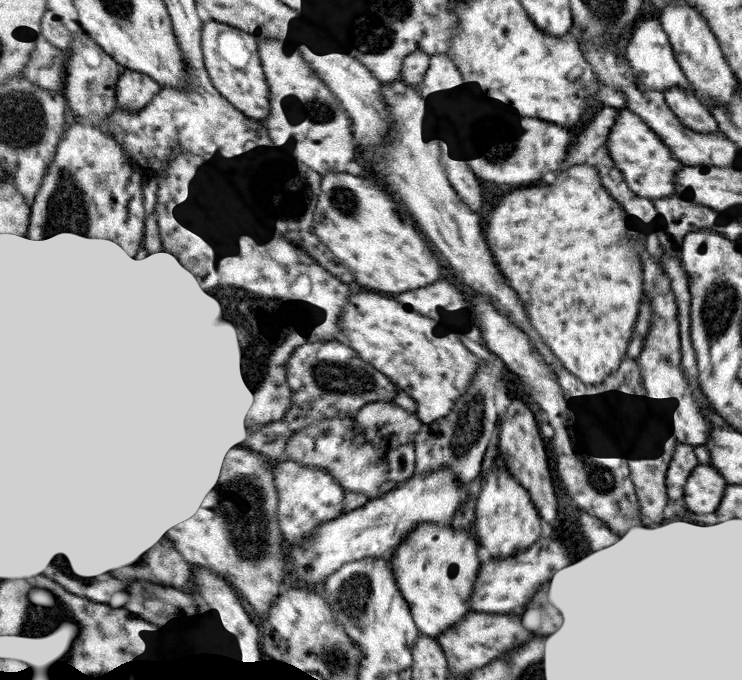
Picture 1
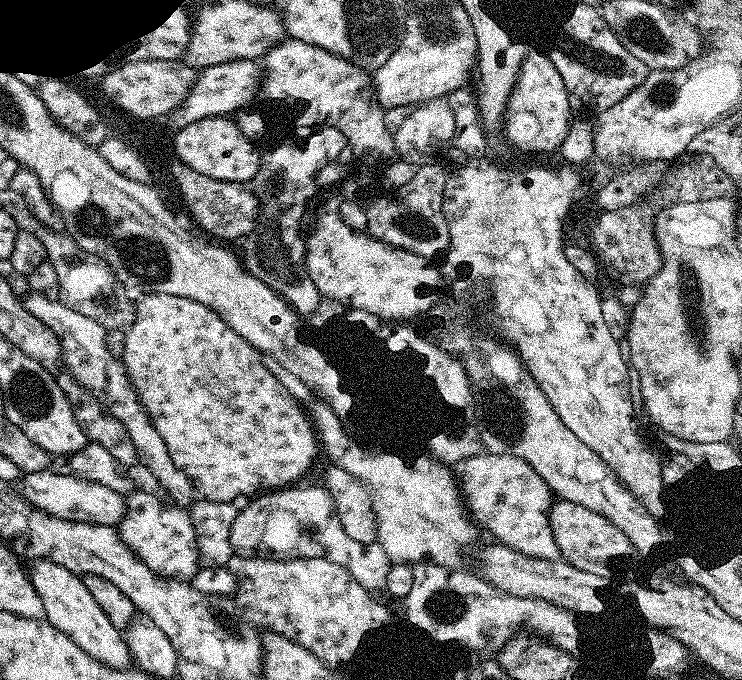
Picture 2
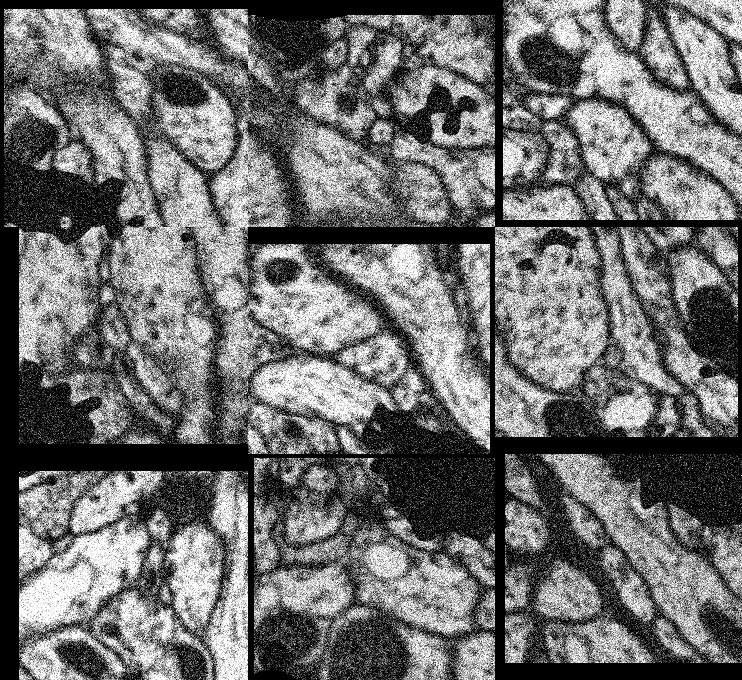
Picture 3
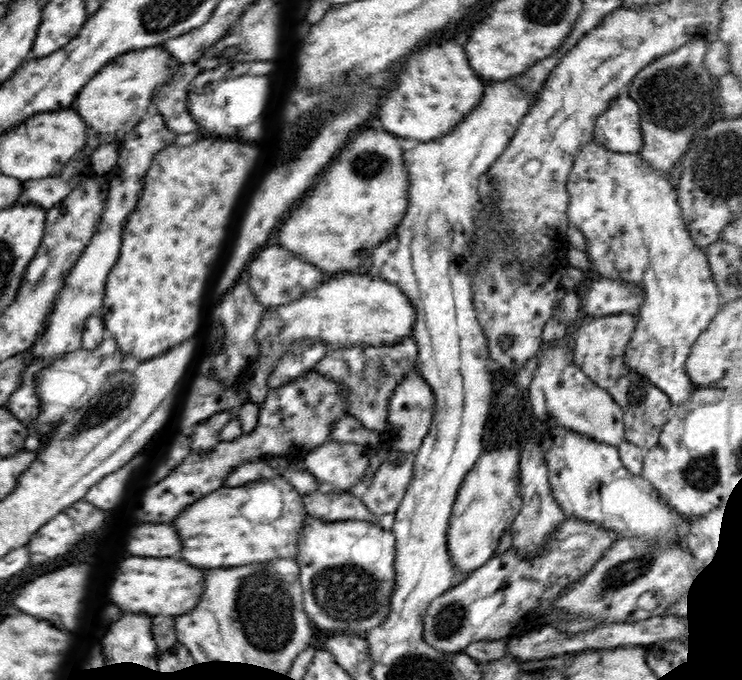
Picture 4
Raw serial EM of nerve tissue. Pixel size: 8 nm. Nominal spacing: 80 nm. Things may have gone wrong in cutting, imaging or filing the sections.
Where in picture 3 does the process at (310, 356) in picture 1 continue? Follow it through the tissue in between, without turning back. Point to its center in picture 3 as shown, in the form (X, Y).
(297, 442)

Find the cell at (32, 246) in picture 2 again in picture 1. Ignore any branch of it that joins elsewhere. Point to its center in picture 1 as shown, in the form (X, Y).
(683, 462)

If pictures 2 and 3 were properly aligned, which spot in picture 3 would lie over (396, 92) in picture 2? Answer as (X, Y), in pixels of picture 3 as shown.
(340, 572)

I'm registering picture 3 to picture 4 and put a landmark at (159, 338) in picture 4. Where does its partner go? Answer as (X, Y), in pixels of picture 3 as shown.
(541, 371)

